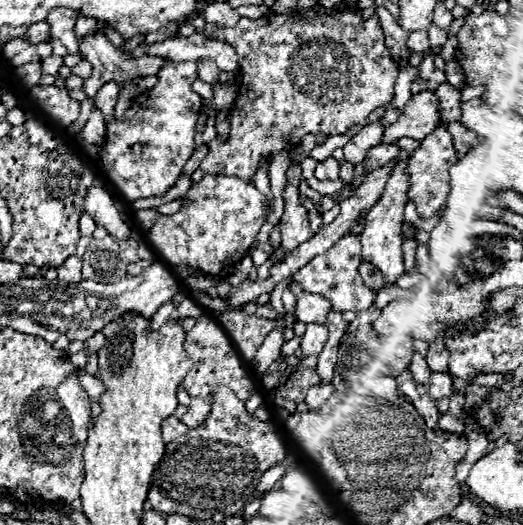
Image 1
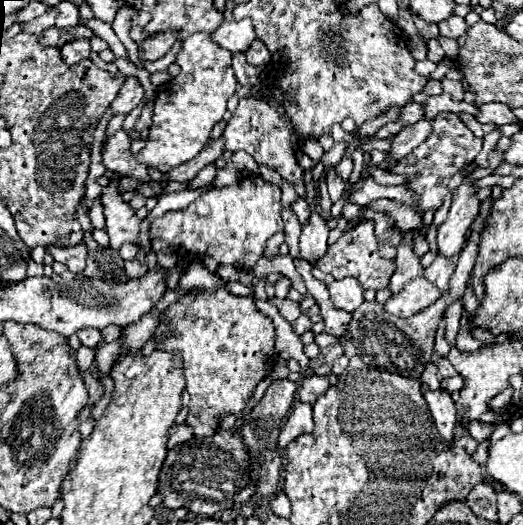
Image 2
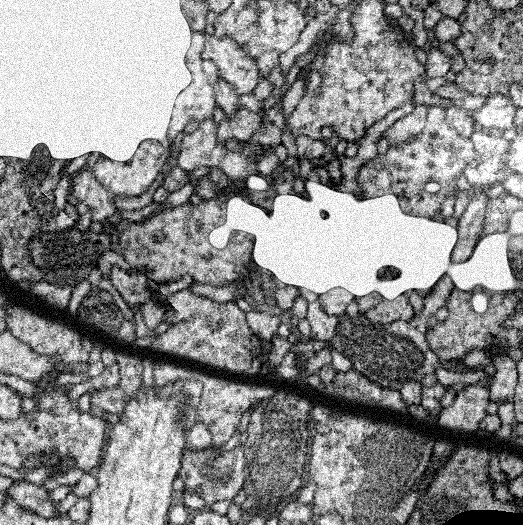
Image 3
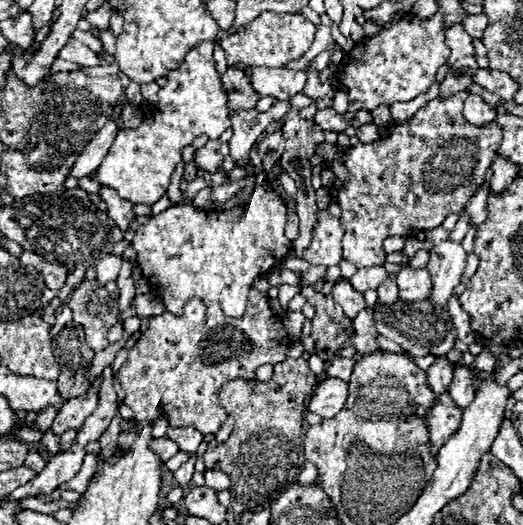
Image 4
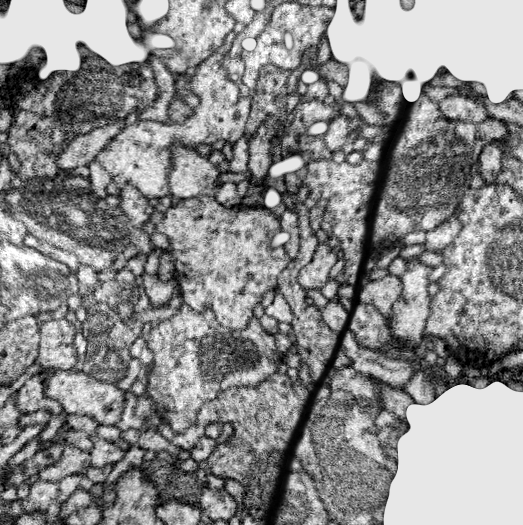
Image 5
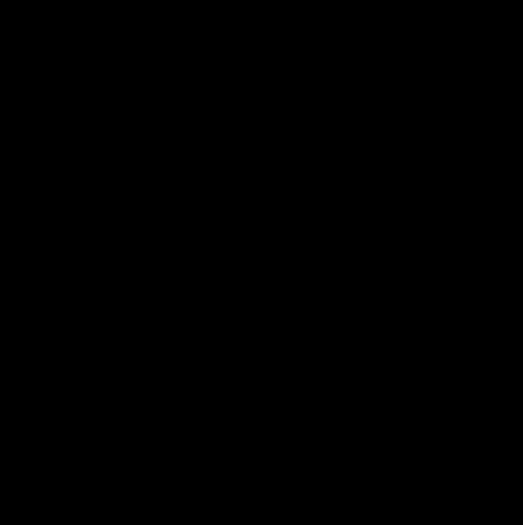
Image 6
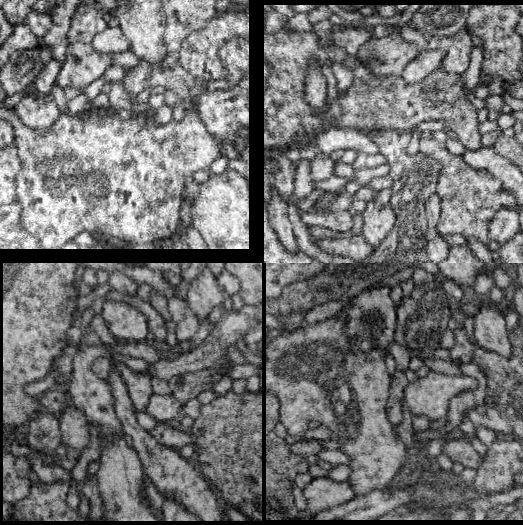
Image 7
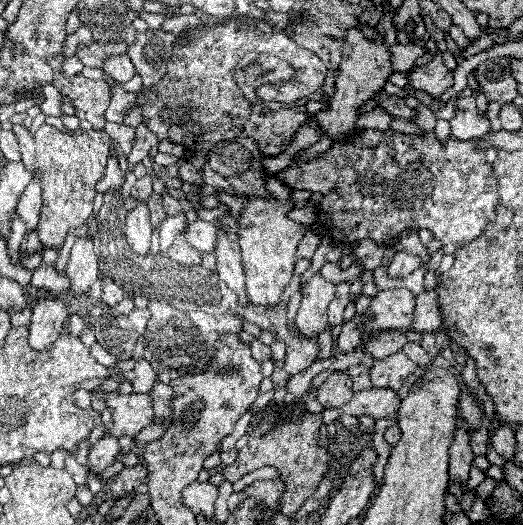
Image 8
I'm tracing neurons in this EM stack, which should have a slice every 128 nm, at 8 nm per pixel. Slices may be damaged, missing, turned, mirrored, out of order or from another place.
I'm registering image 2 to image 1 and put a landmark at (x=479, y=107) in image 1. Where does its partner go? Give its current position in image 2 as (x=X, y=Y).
(x=484, y=103)

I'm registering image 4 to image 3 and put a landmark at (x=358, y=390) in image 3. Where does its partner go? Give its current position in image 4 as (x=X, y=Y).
(x=385, y=363)

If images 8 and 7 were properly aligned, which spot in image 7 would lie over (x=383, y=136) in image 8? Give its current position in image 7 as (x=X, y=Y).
(x=125, y=126)

